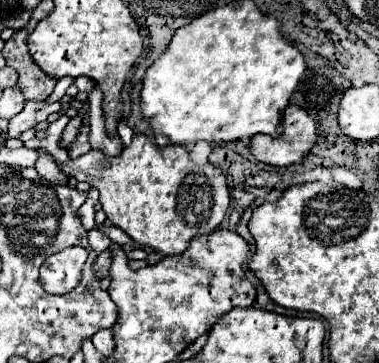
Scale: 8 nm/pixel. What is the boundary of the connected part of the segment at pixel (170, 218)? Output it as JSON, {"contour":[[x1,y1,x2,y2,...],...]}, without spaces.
{"contour":[[136,134,130,146,124,146,120,156,106,156,102,152,90,150,76,160,70,160,66,168,60,168,66,176,74,176,78,182,88,182,100,192,100,204,106,212,108,220,112,220,118,228,122,228,134,242,142,246,150,246,164,256,182,254,190,240,200,234,210,234,226,216,230,204,230,192,226,184,226,176,218,166,204,164,198,166,190,160,186,148,170,144,160,148,148,140,146,134]]}

